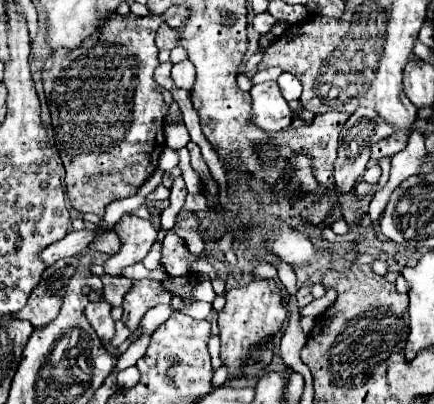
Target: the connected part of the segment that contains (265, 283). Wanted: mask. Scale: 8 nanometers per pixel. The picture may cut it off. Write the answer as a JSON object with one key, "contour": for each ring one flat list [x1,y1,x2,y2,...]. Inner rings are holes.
{"contour":[[253,279,245,285,233,287,225,293,227,305,219,311,219,335,221,335,221,361,229,369,229,377,239,377,241,361,245,359,251,345,261,343,263,339,271,339,281,321,287,317,287,309,283,307,283,295,279,283,275,279]]}

